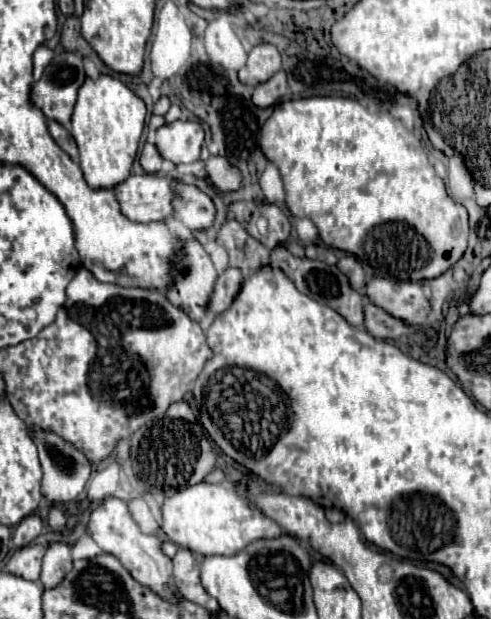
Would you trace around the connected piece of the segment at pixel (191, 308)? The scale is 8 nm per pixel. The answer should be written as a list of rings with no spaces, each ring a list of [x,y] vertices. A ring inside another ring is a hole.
[[[182,239],[182,247],[178,251],[174,251],[170,261],[172,261],[172,283],[166,289],[166,297],[172,305],[180,307],[188,317],[198,321],[202,317],[202,311],[208,305],[208,297],[210,297],[214,281],[218,277],[214,265],[210,261],[210,255],[204,251],[204,247],[196,239]]]

